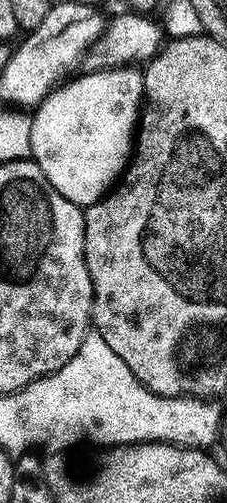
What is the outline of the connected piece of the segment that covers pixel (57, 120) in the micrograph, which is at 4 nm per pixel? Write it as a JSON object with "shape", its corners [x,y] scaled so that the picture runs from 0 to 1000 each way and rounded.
{"shape":[[[595,133],[401,141],[388,153],[348,153],[295,171],[247,175],[225,191],[167,211],[137,243],[137,300],[145,318],[198,340],[216,364],[326,408],[396,412],[436,406],[480,378],[537,354],[604,278],[604,250],[639,207],[630,145]]]}

